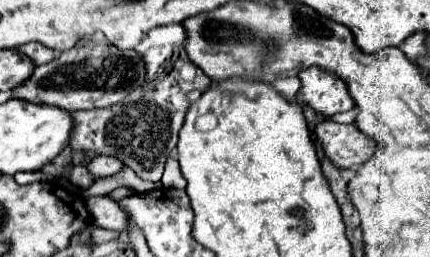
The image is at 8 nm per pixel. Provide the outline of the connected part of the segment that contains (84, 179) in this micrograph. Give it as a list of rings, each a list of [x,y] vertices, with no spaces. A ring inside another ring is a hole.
[[[78,165],[72,169],[68,180],[75,186],[87,189],[96,178],[84,166]]]

